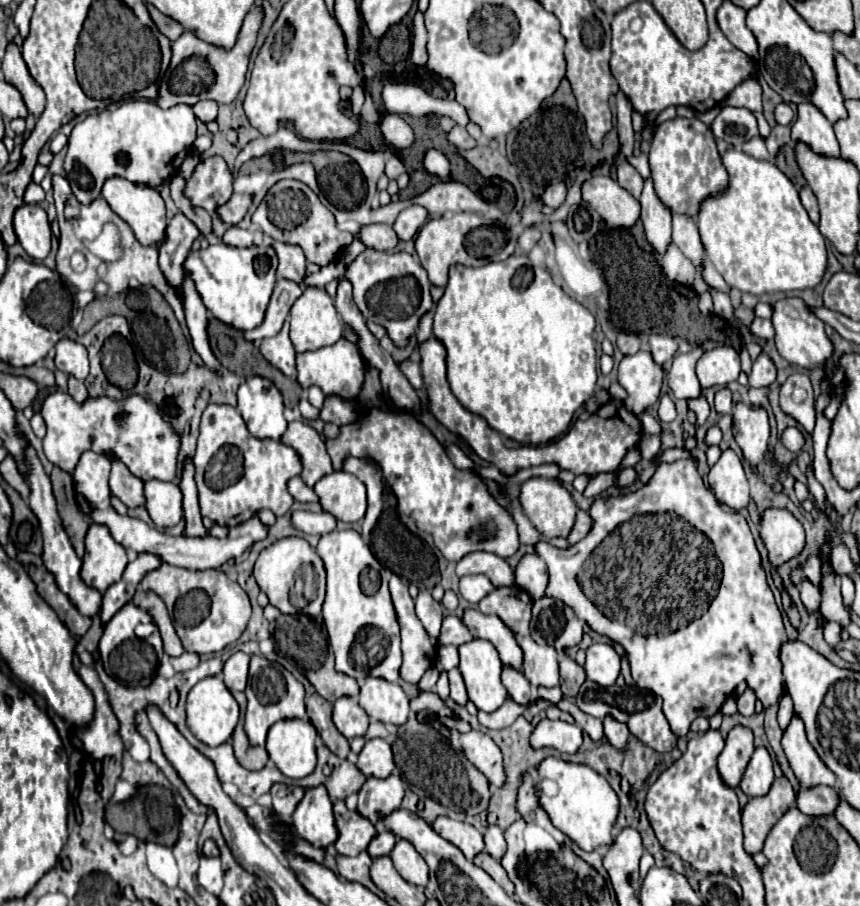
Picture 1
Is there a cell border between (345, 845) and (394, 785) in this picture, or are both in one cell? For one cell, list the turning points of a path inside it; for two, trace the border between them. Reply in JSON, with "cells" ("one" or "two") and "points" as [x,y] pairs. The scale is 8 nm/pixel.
{"cells":"two","points":[[357,810],[360,814],[362,814],[362,816],[368,817],[375,825],[377,825]]}

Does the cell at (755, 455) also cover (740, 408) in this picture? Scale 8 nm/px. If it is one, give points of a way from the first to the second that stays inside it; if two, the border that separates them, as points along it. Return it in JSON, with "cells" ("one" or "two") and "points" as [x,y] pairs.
{"cells":"one","points":[[748,432]]}

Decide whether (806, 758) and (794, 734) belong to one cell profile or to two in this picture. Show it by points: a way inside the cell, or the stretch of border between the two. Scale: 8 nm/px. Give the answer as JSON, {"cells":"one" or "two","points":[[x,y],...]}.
{"cells":"one","points":[[794,749]]}

